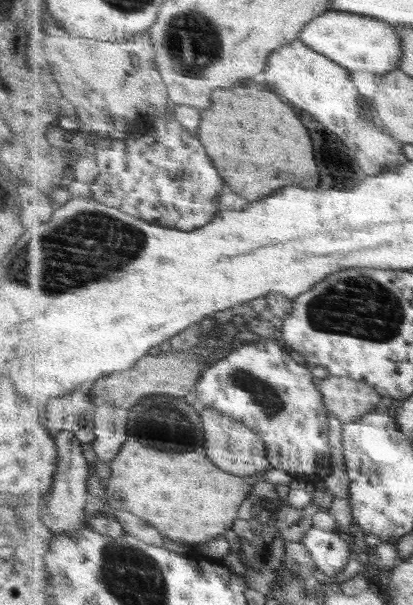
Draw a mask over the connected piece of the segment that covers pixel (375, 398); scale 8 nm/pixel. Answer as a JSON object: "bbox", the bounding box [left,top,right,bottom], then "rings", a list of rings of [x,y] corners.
{"bbox":[319,375,383,424],"rings":[[[330,375],[319,383],[329,410],[342,424],[356,422],[383,404],[376,388],[352,377]]]}

